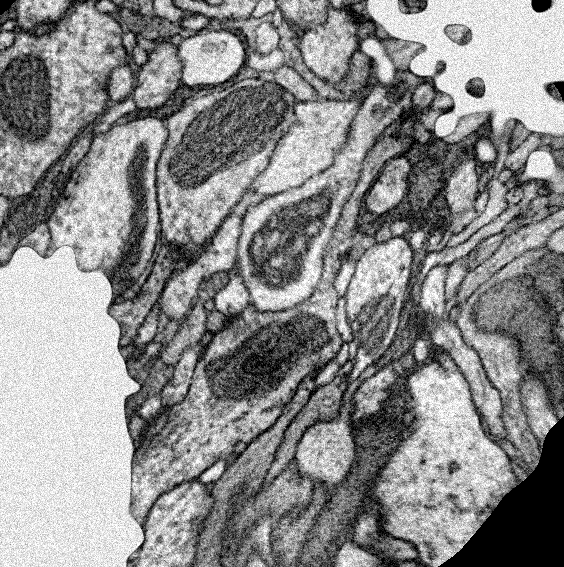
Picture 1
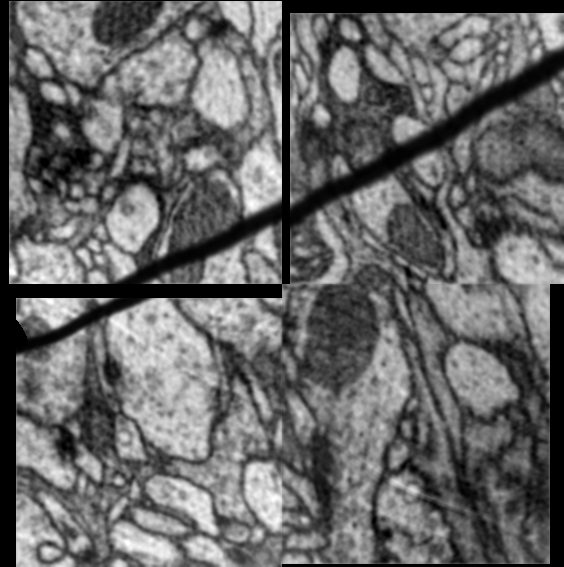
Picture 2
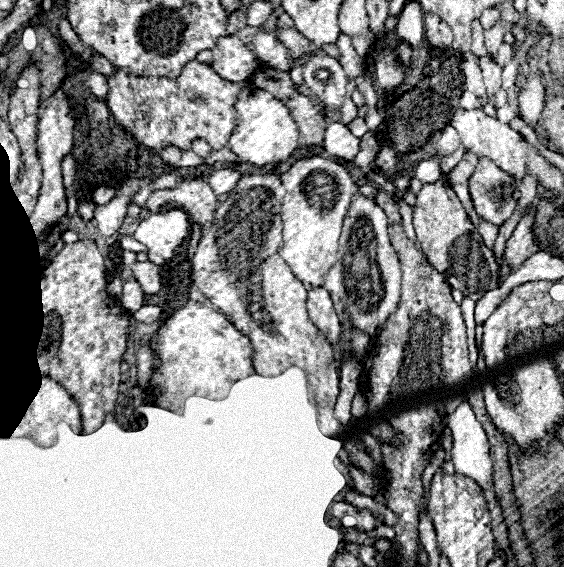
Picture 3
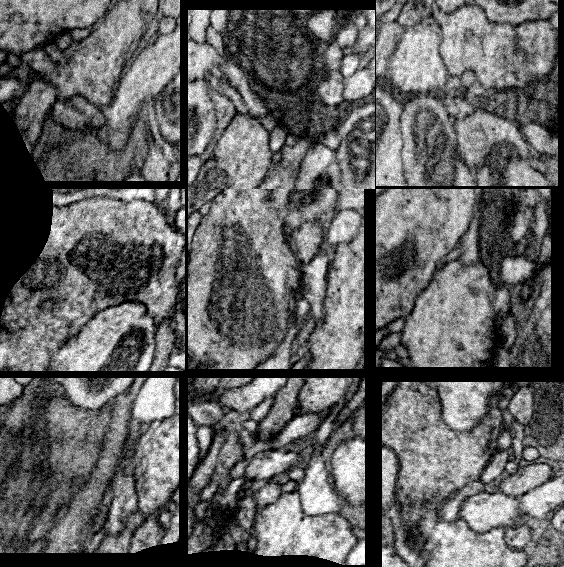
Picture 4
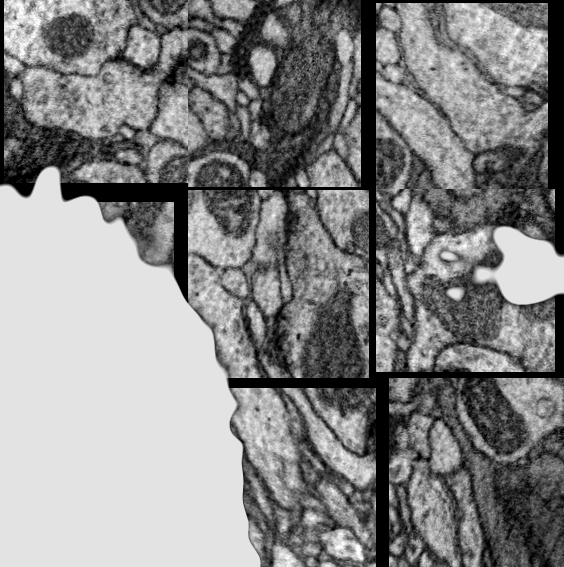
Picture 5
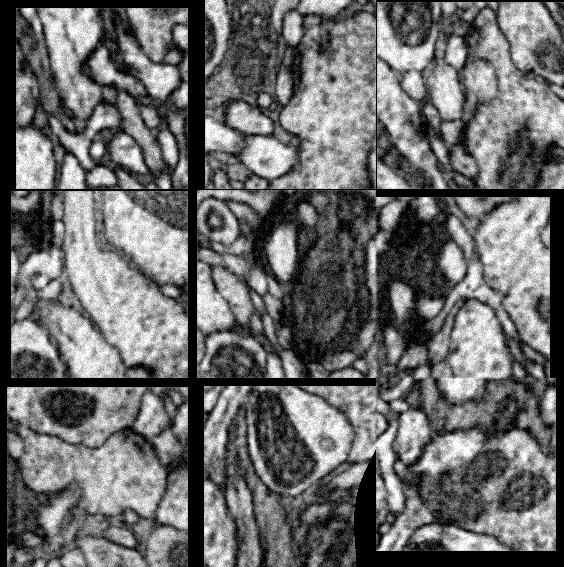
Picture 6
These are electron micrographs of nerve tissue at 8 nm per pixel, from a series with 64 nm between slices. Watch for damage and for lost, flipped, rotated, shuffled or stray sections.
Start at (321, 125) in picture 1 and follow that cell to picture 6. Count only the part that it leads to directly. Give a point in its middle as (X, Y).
(403, 24)

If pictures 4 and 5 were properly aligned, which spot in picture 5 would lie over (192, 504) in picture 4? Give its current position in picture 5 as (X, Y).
(414, 566)

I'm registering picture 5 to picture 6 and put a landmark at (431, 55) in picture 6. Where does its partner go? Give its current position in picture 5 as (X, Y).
(252, 248)

